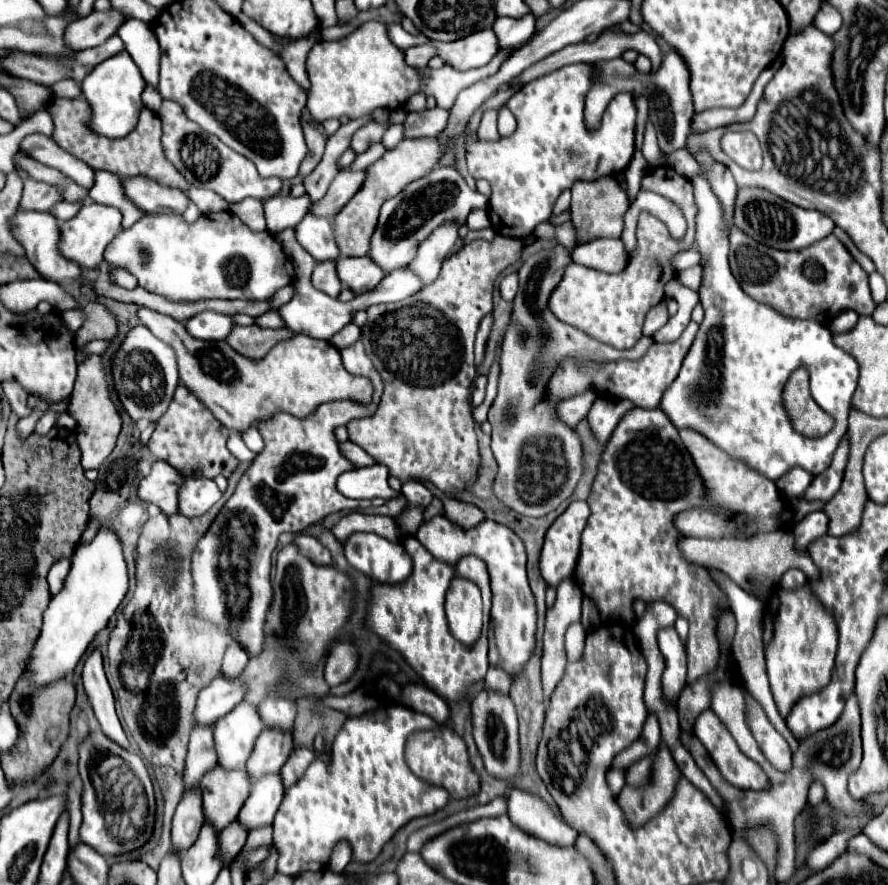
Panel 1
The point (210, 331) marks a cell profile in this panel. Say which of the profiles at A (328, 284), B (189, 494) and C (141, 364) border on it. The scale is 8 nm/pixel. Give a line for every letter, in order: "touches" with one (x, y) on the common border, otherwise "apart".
A: apart
B: apart
C: apart

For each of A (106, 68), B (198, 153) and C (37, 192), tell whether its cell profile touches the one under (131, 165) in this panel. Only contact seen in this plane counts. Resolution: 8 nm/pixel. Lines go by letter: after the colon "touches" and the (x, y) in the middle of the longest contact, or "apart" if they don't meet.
A: touches (101, 133)
B: touches (166, 156)
C: apart

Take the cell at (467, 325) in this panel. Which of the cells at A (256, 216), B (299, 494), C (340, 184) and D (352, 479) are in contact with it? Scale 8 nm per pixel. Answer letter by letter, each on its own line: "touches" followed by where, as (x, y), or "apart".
A: apart
B: touches (382, 383)
C: apart
D: touches (384, 465)

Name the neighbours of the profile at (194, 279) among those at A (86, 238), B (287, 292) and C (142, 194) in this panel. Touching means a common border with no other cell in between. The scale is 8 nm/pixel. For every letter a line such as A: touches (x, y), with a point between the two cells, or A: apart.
A: touches (109, 243)
B: touches (280, 288)
C: touches (164, 211)

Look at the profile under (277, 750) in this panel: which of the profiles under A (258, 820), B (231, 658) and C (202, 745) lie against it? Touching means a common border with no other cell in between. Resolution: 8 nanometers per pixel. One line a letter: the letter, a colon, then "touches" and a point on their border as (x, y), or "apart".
A: touches (265, 775)
B: apart
C: apart

